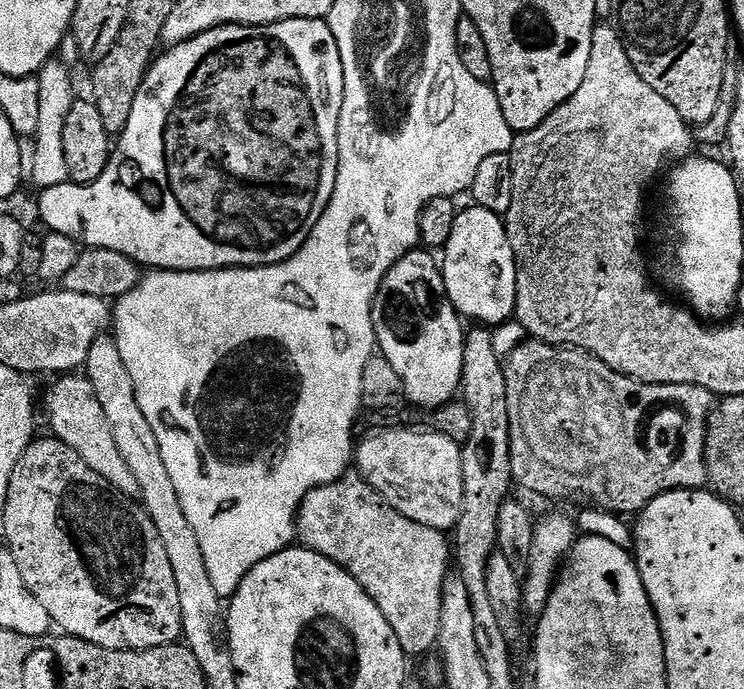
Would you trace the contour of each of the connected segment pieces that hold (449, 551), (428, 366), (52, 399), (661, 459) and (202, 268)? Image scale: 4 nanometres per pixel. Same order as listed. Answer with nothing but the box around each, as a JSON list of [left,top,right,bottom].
[[296,474,454,657],[372,251,465,410],[44,374,139,497],[503,339,714,514],[39,19,344,272]]

